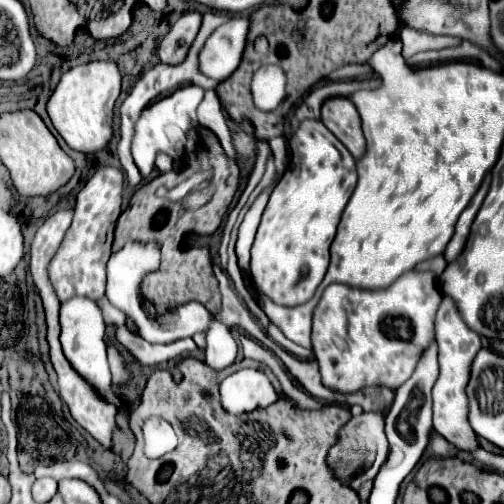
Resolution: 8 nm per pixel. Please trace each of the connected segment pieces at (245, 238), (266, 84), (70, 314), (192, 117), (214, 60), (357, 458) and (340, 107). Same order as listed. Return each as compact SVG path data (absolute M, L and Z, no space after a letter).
M270 190L262 192L256 202L252 204L252 208L248 210L242 226L240 226L240 232L238 232L238 242L236 242L236 254L238 254L238 264L242 270L248 270L248 262L250 262L250 248L252 248L252 242L256 238L256 230L258 230L258 224L260 224L260 216L264 212L264 206L268 202L268 196L270 196Z
M264 66L254 74L252 98L258 110L276 108L286 97L287 79L280 66Z
M72 298L72 300L64 302L60 308L60 324L62 324L60 342L62 342L64 354L70 360L70 364L78 370L80 376L84 376L92 386L96 386L96 390L104 398L108 398L110 402L120 406L122 400L112 390L112 374L110 374L110 366L108 366L108 358L106 358L106 342L104 342L106 324L104 324L100 306L90 298Z
M184 86L176 90L174 94L154 102L148 106L142 116L136 122L136 134L132 140L132 156L136 166L140 168L142 176L148 176L154 170L154 160L160 152L172 156L174 160L184 156L184 146L186 146L186 134L190 128L196 126L196 108L204 96L204 90L200 86Z
M232 18L222 24L200 52L200 68L206 76L224 80L240 66L250 30L250 18Z
M362 412L360 416L352 416L352 420L340 430L340 440L328 452L328 464L336 472L338 478L342 478L348 486L358 490L364 480L374 478L378 474L386 456L388 456L388 440L386 440L386 434L384 434L384 414L382 412Z
M336 96L324 102L322 124L348 148L356 160L364 156L366 140L360 128L360 116L348 98Z

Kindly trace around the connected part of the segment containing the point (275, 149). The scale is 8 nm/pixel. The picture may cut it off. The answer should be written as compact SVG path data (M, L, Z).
M283 136L276 137L268 141L270 149L272 151L272 158L278 172L279 178L285 172L288 165L289 152L286 143L286 139Z

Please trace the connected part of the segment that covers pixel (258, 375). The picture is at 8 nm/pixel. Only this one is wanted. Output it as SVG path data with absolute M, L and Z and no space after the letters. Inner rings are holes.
M256 369L249 376L238 370L236 374L224 378L220 384L220 394L224 410L232 414L266 408L278 398L275 388L268 382L268 377Z

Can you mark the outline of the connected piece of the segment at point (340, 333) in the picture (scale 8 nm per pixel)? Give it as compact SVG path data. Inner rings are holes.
M406 272L392 286L364 290L346 284L330 284L314 314L312 346L320 364L324 386L340 392L356 392L364 386L402 386L420 362L424 350L436 340L434 320L442 292L434 272Z

